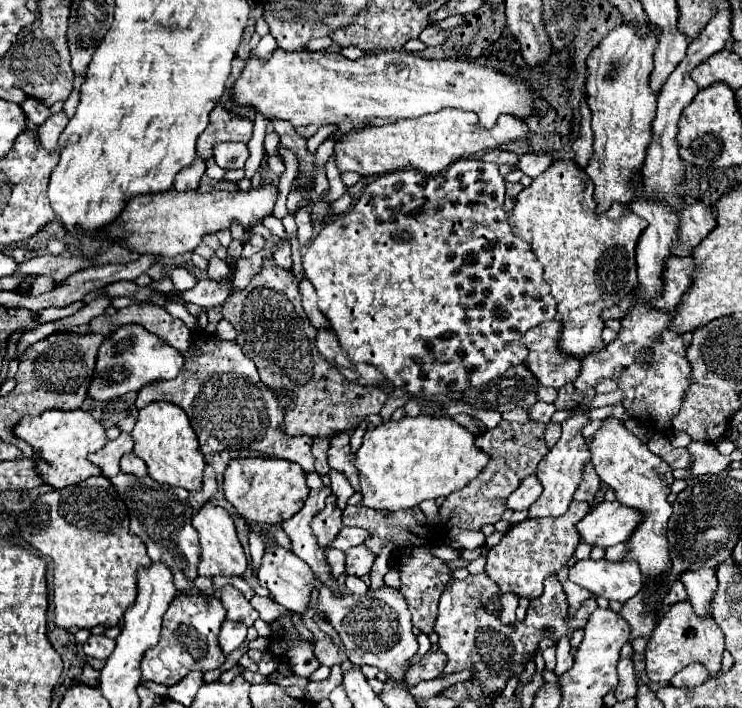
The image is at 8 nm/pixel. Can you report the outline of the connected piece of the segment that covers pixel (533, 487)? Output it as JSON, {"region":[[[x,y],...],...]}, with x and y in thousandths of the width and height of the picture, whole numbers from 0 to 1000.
{"region":[[[709,672],[709,678],[682,706],[682,718],[712,720],[714,712],[720,712],[728,698],[730,698],[730,684],[725,681],[725,675],[722,672]]]}

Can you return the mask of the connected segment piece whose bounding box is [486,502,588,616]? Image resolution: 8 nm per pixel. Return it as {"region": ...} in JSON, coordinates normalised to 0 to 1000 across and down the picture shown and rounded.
{"region":[[[771,709],[765,723],[752,732],[720,732],[706,734],[701,740],[693,740],[685,746],[679,760],[671,766],[663,777],[658,777],[658,794],[655,794],[655,811],[674,828],[674,836],[668,845],[660,845],[655,853],[655,862],[666,870],[674,867],[674,842],[693,836],[701,845],[720,847],[730,839],[733,816],[741,811],[749,811],[765,788],[774,782],[779,771],[779,749],[776,737],[782,737],[792,726],[790,709]]]}

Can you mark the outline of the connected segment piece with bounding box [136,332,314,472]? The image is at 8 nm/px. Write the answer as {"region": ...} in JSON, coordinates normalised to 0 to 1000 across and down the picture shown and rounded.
{"region":[[[261,469],[261,489],[251,500],[245,523],[235,537],[208,540],[186,554],[183,576],[202,568],[224,565],[243,573],[267,616],[272,641],[299,636],[342,636],[358,644],[388,647],[404,655],[412,667],[423,664],[423,644],[418,638],[418,616],[388,616],[383,610],[383,582],[375,556],[353,542],[348,523],[337,506],[329,503],[318,480],[296,480],[294,475]]]}

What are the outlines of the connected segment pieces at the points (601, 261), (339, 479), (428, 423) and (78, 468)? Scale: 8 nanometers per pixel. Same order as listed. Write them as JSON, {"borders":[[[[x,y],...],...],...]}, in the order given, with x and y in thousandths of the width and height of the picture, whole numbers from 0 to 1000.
{"borders":[[[[749,226],[733,246],[720,251],[717,263],[706,266],[695,277],[695,288],[687,297],[687,316],[693,331],[717,350],[720,362],[733,376],[733,395],[741,401],[741,412],[752,427],[749,438],[757,458],[752,492],[771,506],[787,506],[814,494],[817,486],[809,477],[814,452],[809,449],[809,441],[833,429],[860,401],[854,353],[863,331],[871,322],[871,311],[852,302],[838,288],[827,288],[817,302],[803,305],[801,257],[771,226]]],[[[445,661],[445,667],[442,667],[442,675],[445,675],[445,689],[447,689],[447,698],[453,701],[456,715],[464,718],[464,715],[466,715],[466,706],[477,698],[469,675],[461,672],[456,664],[447,664],[447,661]]],[[[542,590],[496,607],[480,638],[488,712],[507,720],[558,718],[571,706],[604,701],[628,686],[658,655],[658,641],[639,630],[639,616],[606,590]]],[[[62,579],[46,590],[30,590],[30,596],[19,602],[19,616],[43,630],[51,672],[73,692],[84,692],[89,686],[113,681],[121,672],[132,672],[135,664],[132,658],[121,655],[119,641],[132,638],[146,624],[140,602],[113,579]]]]}

